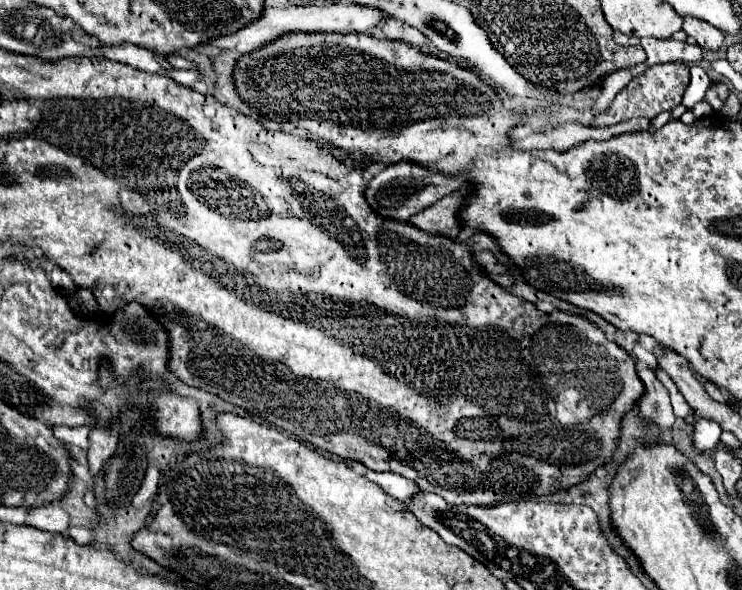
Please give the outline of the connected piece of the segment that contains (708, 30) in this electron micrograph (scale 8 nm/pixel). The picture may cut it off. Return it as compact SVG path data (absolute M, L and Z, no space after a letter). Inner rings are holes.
M685 18L683 30L705 50L719 50L725 44L725 36L717 28L707 22L697 22L697 18Z

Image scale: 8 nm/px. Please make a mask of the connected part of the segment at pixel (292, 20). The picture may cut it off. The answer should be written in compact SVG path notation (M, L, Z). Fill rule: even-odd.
M307 4L307 6L263 6L259 18L243 26L241 30L225 36L217 36L207 44L217 46L221 50L233 50L239 54L247 54L249 50L257 50L257 46L265 46L283 32L367 32L377 28L385 14L377 14L377 10L369 10L367 6L353 6L353 4Z

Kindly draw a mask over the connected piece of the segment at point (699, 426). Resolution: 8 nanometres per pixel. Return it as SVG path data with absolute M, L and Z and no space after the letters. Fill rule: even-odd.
M697 418L695 432L693 432L693 442L701 452L713 452L721 436L721 428L715 422Z

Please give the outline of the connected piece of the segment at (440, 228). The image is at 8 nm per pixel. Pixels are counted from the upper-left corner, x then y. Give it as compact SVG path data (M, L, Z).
M465 184L461 190L441 198L439 202L435 202L433 206L429 206L429 210L423 210L419 214L415 214L413 218L407 220L407 224L427 232L427 234L443 234L447 238L457 238L461 224L459 224L459 206L463 204L465 194L469 192L469 186Z

